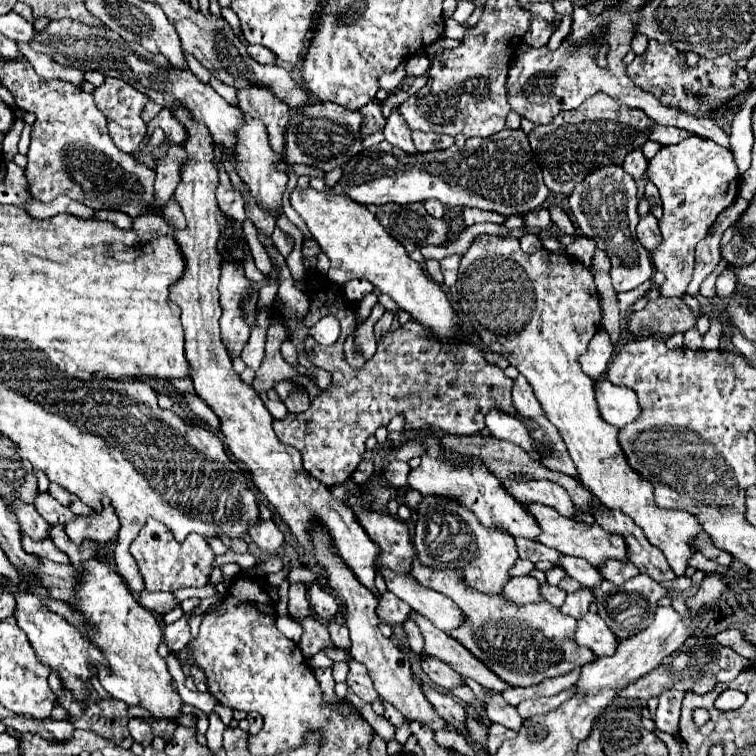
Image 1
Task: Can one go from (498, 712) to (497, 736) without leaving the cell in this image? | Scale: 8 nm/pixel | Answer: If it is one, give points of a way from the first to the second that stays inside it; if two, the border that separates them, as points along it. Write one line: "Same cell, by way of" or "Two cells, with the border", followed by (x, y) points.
Two cells, with the border (488, 723), (493, 722), (504, 725), (505, 727), (507, 727), (507, 729), (513, 730), (516, 734)

